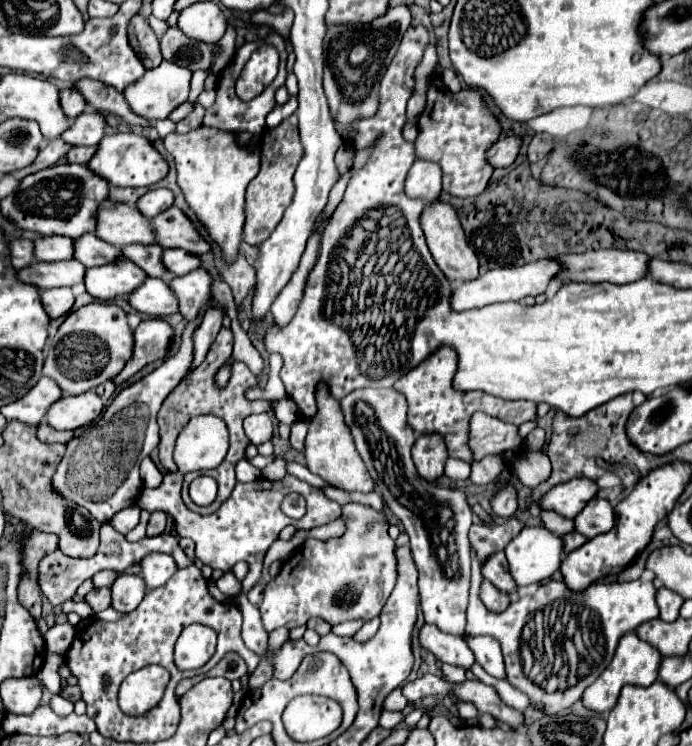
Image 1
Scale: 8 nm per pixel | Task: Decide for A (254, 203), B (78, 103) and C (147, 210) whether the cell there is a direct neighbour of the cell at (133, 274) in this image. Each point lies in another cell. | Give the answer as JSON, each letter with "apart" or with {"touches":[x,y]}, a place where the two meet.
{"A":"apart","B":"apart","C":"apart"}

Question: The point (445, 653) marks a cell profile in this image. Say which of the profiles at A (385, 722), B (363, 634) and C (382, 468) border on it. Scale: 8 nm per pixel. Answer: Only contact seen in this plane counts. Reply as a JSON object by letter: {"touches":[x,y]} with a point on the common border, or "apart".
{"A":"apart","B":"apart","C":{"touches":[444,631]}}

